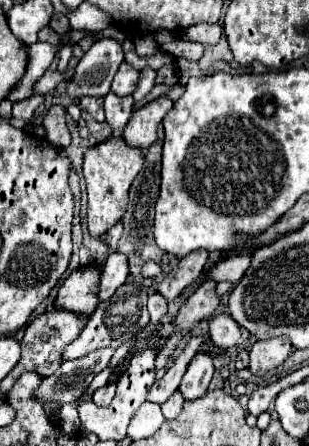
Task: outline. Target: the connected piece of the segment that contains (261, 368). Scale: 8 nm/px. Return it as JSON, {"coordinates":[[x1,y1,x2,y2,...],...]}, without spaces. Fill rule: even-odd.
{"coordinates":[[273,337,267,341,257,341,251,347,251,361,249,371,253,375,265,375,267,371,277,369,293,349,291,341,287,337]]}

